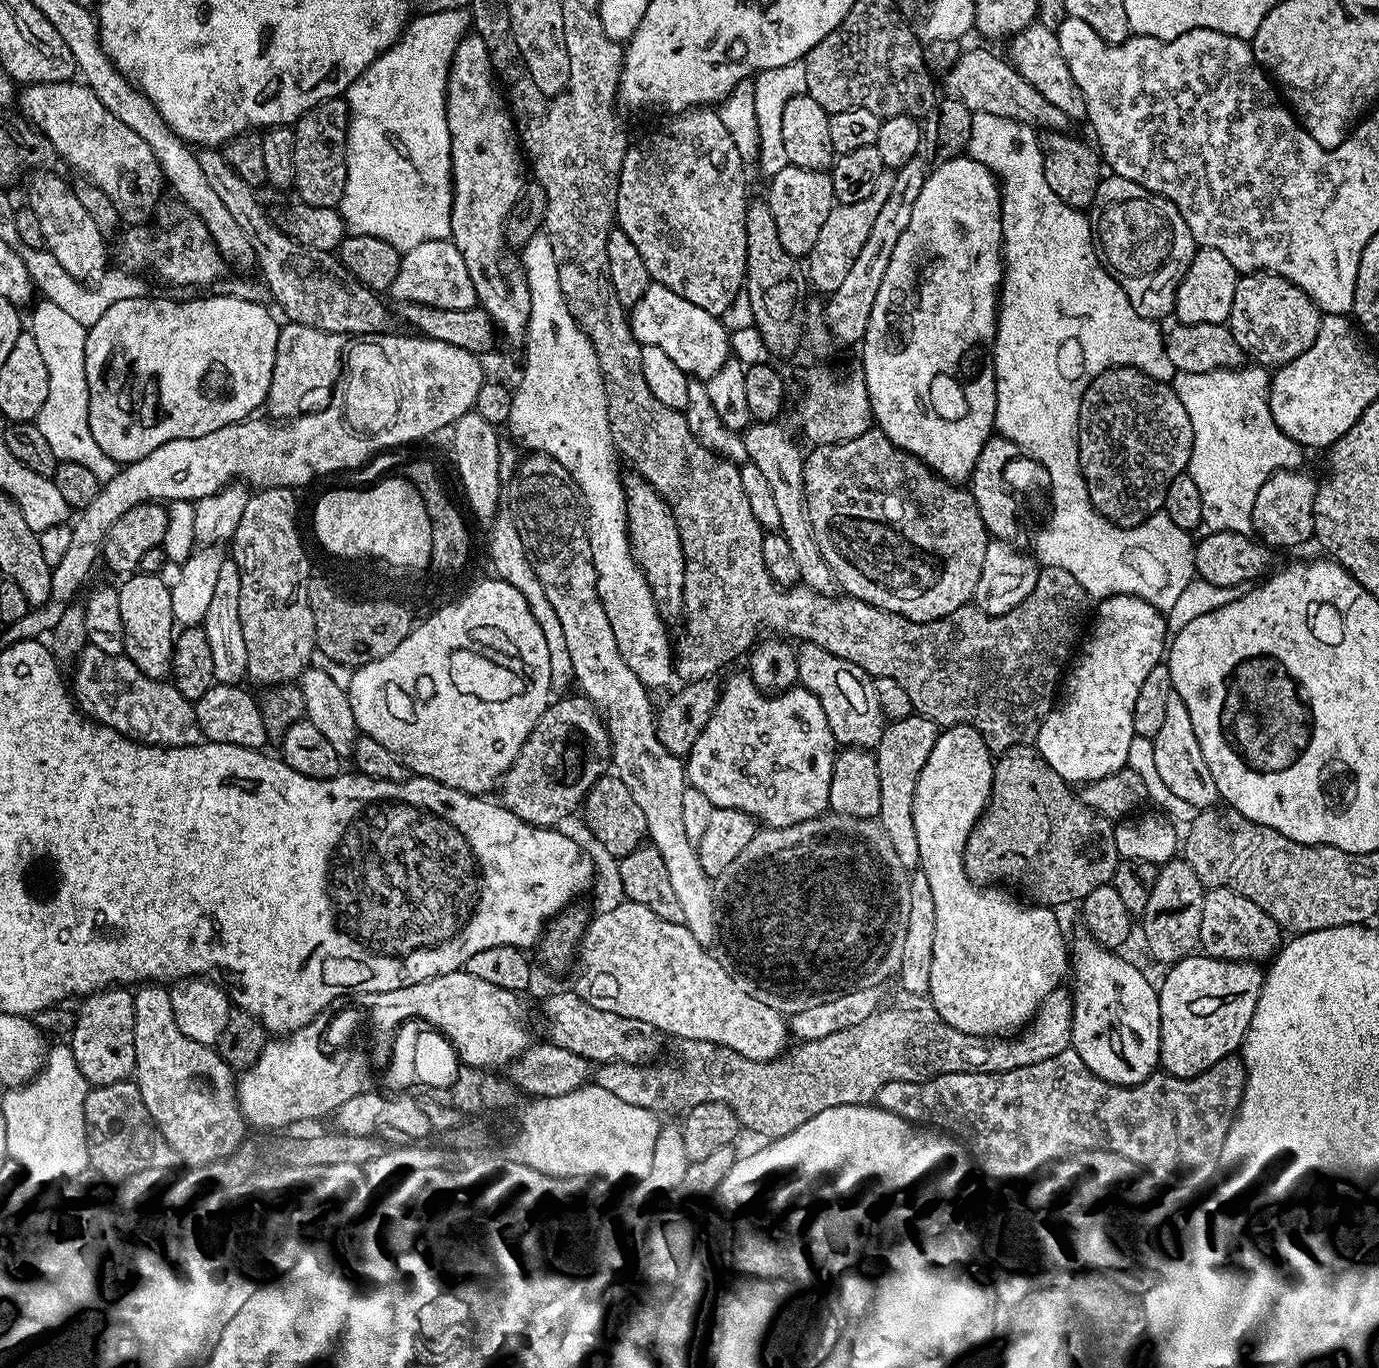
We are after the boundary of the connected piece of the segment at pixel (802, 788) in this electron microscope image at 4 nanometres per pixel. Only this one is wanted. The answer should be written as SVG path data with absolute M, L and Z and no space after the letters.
M741 674L730 677L728 685L723 685L714 714L710 722L706 722L706 730L698 734L698 742L689 750L686 780L710 798L713 808L737 808L753 816L761 825L785 828L829 811L830 774L837 751L830 722L826 722L826 710L822 710L822 702L818 702L810 690L797 686L769 695L756 687L751 676Z

